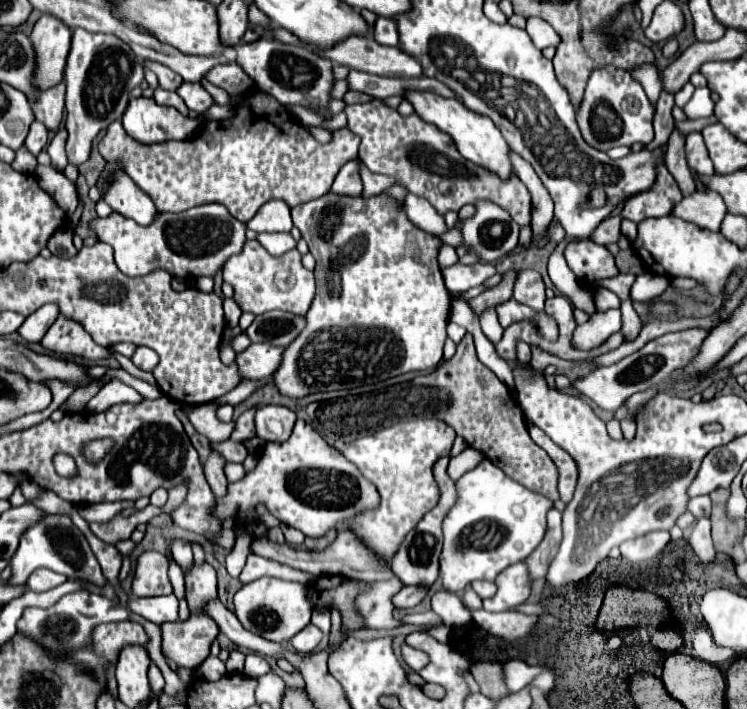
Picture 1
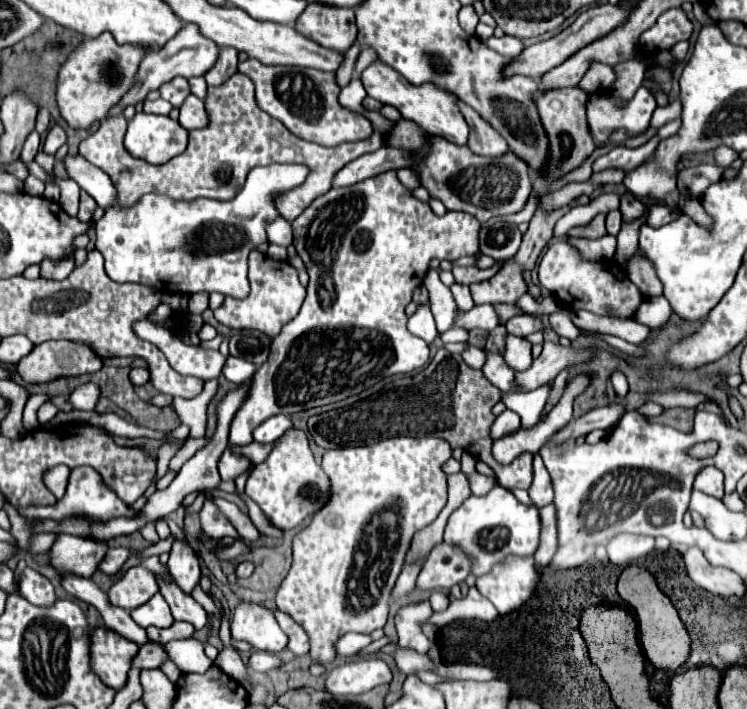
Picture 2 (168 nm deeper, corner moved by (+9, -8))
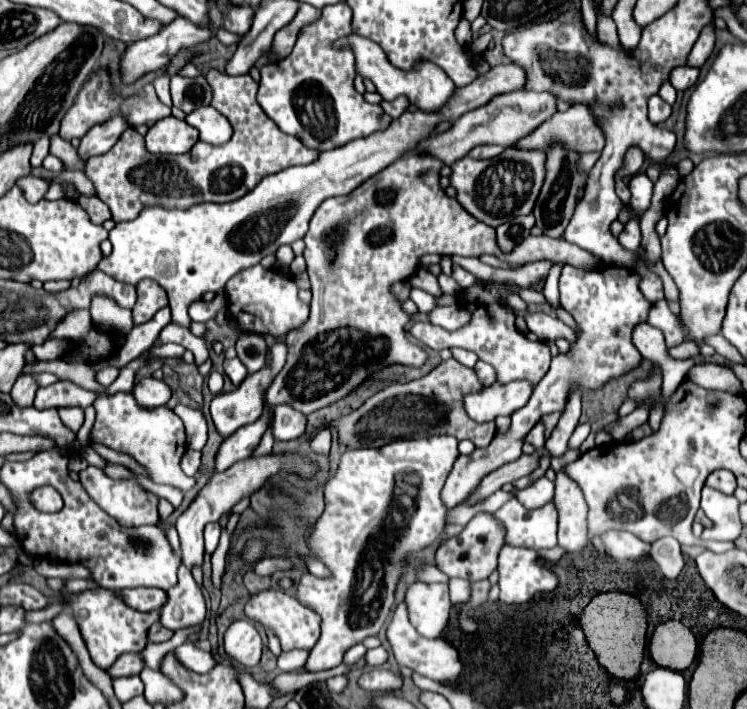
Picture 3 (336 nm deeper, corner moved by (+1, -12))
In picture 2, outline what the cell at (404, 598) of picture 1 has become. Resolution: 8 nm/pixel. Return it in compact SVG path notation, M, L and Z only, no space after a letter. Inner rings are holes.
M440 544L436 552L432 552L428 564L424 564L418 580L416 590L450 590L452 586L460 584L468 576L468 560L460 556L460 552L452 552L448 544Z

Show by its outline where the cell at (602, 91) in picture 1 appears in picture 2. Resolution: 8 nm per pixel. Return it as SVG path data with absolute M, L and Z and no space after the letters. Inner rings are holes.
M638 88L634 98L630 100L620 100L616 96L610 96L610 90L598 90L594 94L588 94L586 102L586 116L588 116L588 128L592 134L592 140L596 146L604 144L610 140L610 134L616 130L626 130L630 136L638 136L648 130L652 112L656 108L656 98L648 88Z

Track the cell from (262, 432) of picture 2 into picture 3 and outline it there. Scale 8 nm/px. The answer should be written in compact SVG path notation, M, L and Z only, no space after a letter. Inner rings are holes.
M280 404L274 410L274 438L294 440L306 432L306 416L288 404Z

